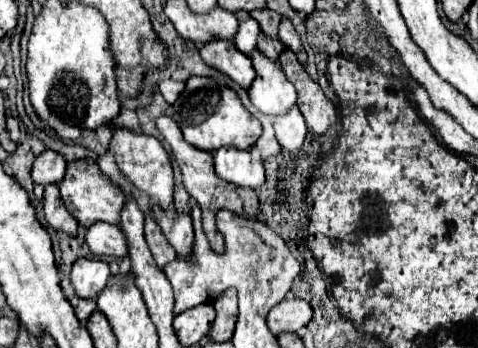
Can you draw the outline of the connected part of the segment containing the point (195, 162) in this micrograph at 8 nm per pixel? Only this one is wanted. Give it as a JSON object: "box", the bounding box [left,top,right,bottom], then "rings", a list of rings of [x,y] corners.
{"box":[156,115,258,253],"rings":[[[162,115],[156,119],[156,129],[162,133],[162,137],[166,139],[166,143],[170,145],[172,149],[172,155],[174,155],[174,161],[178,163],[180,171],[182,171],[182,183],[186,187],[186,191],[190,193],[190,197],[194,197],[202,209],[202,217],[204,217],[204,231],[206,231],[206,237],[210,239],[210,245],[214,247],[214,251],[222,253],[224,251],[224,241],[222,241],[222,235],[216,231],[216,223],[214,223],[214,215],[216,211],[220,209],[230,209],[230,211],[236,211],[236,213],[244,213],[244,215],[258,215],[258,197],[256,197],[256,191],[254,189],[248,189],[248,187],[238,187],[238,185],[232,185],[224,179],[220,179],[214,171],[214,163],[212,163],[212,153],[206,153],[206,151],[200,151],[196,147],[190,147],[184,137],[182,137],[182,131],[178,129],[178,125],[174,123],[174,119],[170,119],[168,115]]]}

